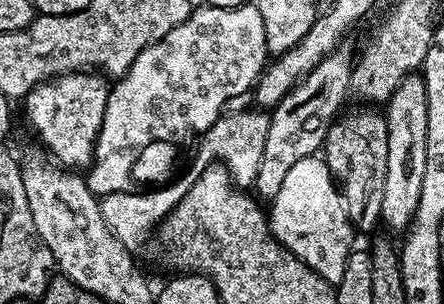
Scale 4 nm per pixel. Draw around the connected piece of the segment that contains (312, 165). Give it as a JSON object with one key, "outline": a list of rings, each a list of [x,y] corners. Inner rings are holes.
{"outline":[[[321,156],[300,159],[289,168],[280,191],[269,202],[268,220],[272,236],[328,284],[336,287],[344,279],[346,260],[355,248],[356,230],[346,217],[339,186]]]}

